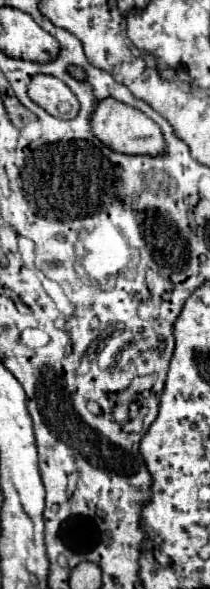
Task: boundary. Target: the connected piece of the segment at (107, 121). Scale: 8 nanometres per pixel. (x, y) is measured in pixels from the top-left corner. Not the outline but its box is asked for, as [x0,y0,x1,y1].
[91,99,165,155]

